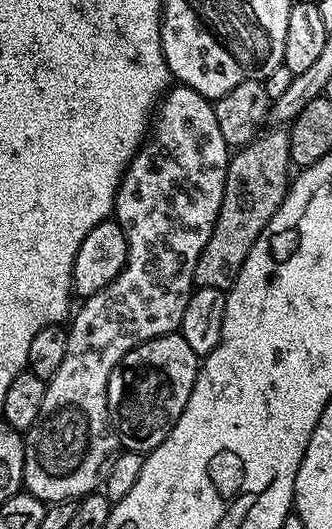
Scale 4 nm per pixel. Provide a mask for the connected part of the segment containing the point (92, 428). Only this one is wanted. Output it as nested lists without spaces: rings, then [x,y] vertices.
[[[185,84],[174,87],[158,102],[149,136],[124,168],[115,190],[113,219],[125,231],[125,267],[109,287],[80,304],[83,306],[75,318],[73,313],[65,359],[47,381],[41,415],[25,430],[23,484],[26,492],[45,503],[96,492],[95,484],[100,484],[101,474],[117,449],[107,402],[109,377],[133,347],[178,330],[185,319],[185,303],[196,288],[197,259],[217,223],[229,147],[217,127],[214,104]]]

